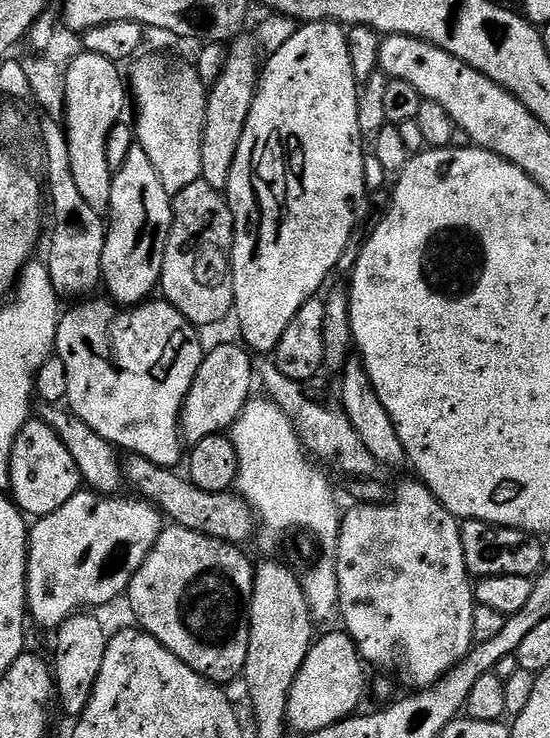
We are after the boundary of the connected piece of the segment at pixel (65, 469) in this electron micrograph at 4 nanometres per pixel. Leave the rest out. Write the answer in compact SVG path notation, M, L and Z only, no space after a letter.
M32 418L18 434L10 456L10 496L28 518L49 516L81 491L80 471L62 438L43 419Z

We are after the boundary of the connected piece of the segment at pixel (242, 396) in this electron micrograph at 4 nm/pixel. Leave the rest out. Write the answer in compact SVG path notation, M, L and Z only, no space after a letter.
M239 343L236 344L220 344L213 352L211 349L205 355L202 366L190 386L190 394L184 403L183 412L180 413L182 436L189 445L202 442L202 438L227 433L253 395L253 357Z

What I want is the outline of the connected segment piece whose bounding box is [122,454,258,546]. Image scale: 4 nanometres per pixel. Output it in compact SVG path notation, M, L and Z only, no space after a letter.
M131 454L123 457L122 471L127 487L132 487L137 497L156 505L172 524L182 526L186 530L194 530L198 534L227 544L244 546L244 543L255 534L256 528L258 529L256 513L248 505L248 501L235 491L207 492L194 486L191 479L183 475L180 477L179 471L158 466L150 462L150 458Z

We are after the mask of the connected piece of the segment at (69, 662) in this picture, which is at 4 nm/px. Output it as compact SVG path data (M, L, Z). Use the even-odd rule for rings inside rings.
M77 614L66 618L55 629L56 664L54 660L55 699L65 717L79 717L90 702L94 682L98 682L98 670L102 670L102 658L106 658L109 638L102 632L101 623L95 614Z

